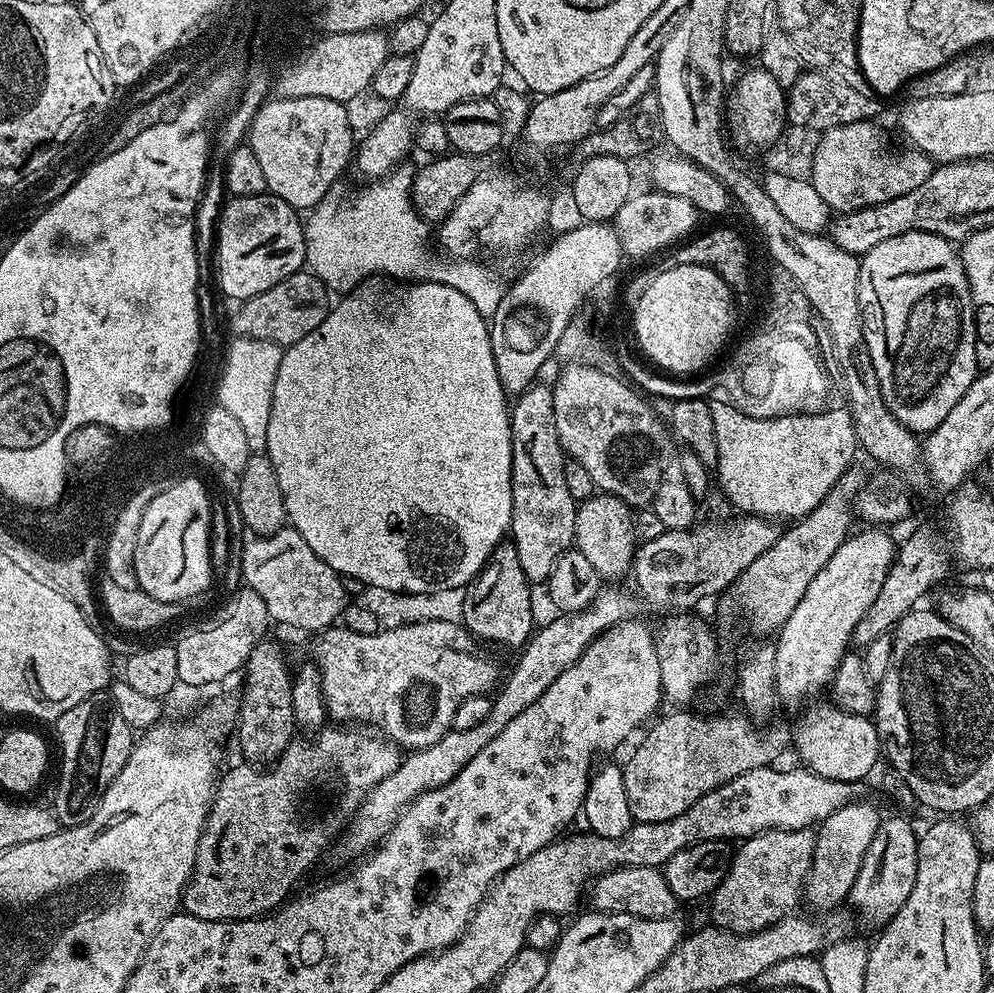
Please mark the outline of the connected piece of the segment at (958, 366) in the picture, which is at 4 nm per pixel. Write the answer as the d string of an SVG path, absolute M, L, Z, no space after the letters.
M907 232L898 234L898 238L889 238L887 242L874 246L874 250L867 252L861 259L858 302L862 314L862 326L866 334L866 346L870 350L870 358L874 358L874 374L878 374L878 386L882 388L882 398L886 402L890 414L894 414L894 418L898 418L898 422L902 422L902 426L906 426L911 432L917 434L932 432L940 425L942 418L946 418L946 414L950 414L950 410L954 410L954 406L958 406L962 394L966 394L966 390L970 390L970 386L976 381L978 375L976 310L972 306L970 286L966 278L966 270L960 261L959 251L954 247L953 241L929 232Z

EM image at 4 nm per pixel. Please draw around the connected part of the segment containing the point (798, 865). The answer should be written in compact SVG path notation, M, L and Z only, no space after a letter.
M812 828L757 832L739 845L731 857L731 867L723 873L720 884L710 897L713 925L730 932L760 932L782 917L789 915L796 903L801 903L804 881L812 868L816 833Z

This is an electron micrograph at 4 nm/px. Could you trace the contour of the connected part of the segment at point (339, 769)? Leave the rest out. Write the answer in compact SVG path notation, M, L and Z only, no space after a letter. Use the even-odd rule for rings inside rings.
M325 726L315 733L313 740L293 739L292 744L271 765L261 770L248 762L239 762L228 773L219 777L216 790L212 794L212 804L208 807L208 817L200 832L200 841L196 847L196 865L192 878L184 888L183 911L194 918L203 920L254 920L258 916L271 913L281 907L293 895L292 887L315 866L324 851L335 845L338 837L347 829L351 819L356 815L360 804L368 797L368 792L382 778L394 774L402 759L402 752L383 732L371 726Z

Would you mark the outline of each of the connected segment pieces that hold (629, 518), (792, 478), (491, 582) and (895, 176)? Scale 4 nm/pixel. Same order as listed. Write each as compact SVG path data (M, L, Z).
M594 494L589 500L583 501L576 509L575 551L586 554L586 558L598 570L601 578L608 582L616 582L619 576L627 577L632 570L632 560L636 557L638 547L637 521L633 509L624 500L607 494Z
M718 398L711 401L710 418L714 418L714 438L718 438L714 476L716 480L720 479L720 488L729 502L740 508L736 510L795 522L811 514L828 497L838 478L842 478L844 471L853 463L852 455L858 452L852 415L847 407L831 408L812 416L812 420L772 420L772 424L764 424L764 420L744 420L744 416L736 416L736 412L732 412L732 408L724 408Z
M501 542L490 554L482 571L467 585L462 619L465 629L477 641L489 640L492 644L501 644L502 647L513 650L523 648L534 631L532 588L533 585L522 570L522 562L518 562L515 544Z
M872 120L834 126L818 139L810 179L814 190L818 190L818 198L822 198L833 213L878 206L878 202L890 202L890 198L910 194L910 190L930 178L934 161L924 152L907 151L891 152L883 130Z

